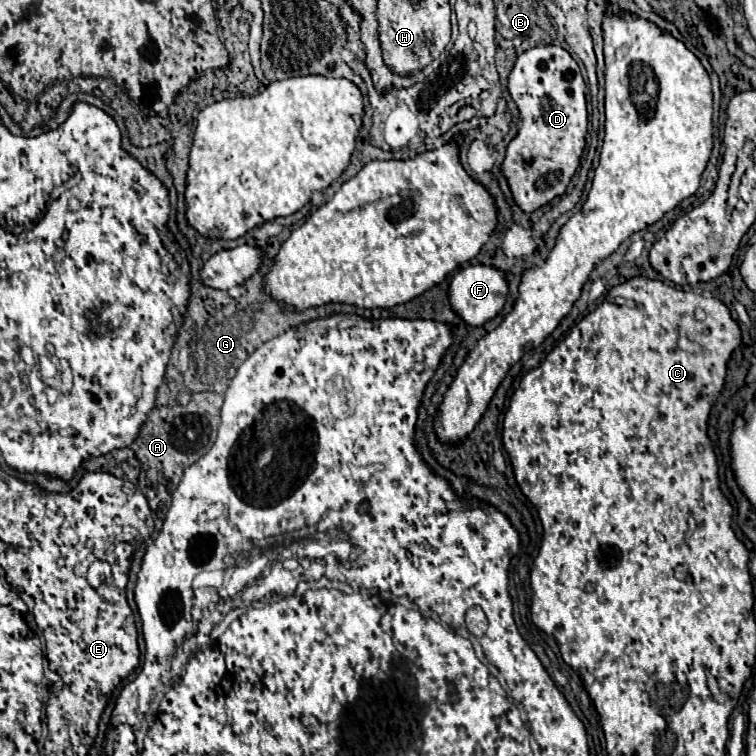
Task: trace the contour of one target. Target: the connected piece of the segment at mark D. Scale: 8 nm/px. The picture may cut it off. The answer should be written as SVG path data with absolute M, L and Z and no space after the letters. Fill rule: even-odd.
M537 46L517 58L507 90L519 110L521 124L517 136L507 144L501 174L509 184L513 202L529 214L561 196L579 166L587 134L585 82L567 50Z

